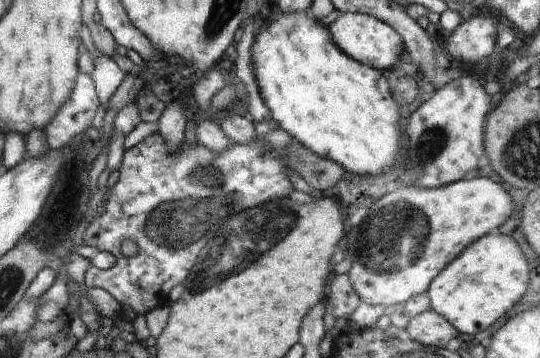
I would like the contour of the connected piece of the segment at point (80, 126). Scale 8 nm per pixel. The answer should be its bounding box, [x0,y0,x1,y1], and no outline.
[44,71,100,148]

